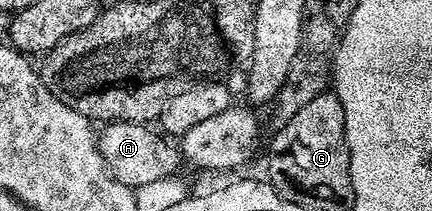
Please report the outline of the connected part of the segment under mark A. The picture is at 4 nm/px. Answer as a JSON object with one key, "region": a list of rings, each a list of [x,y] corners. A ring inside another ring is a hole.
{"region":[[[110,122],[99,131],[100,155],[122,184],[133,188],[145,186],[154,180],[173,177],[179,171],[176,169],[182,166],[179,149],[173,143],[171,146],[163,133],[155,134],[152,129],[151,125],[142,122]]]}

